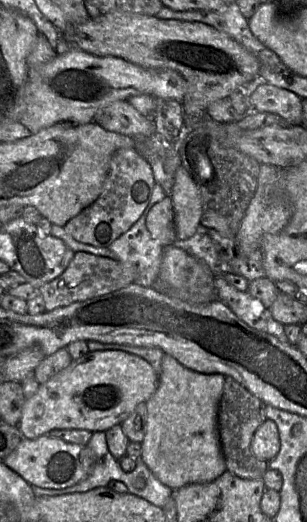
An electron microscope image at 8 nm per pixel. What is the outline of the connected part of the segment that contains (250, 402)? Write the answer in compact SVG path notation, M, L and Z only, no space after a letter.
M226 376L217 419L221 449L227 471L243 479L262 479L268 469L268 464L254 456L251 451L251 442L257 428L267 420L263 402L239 382Z

